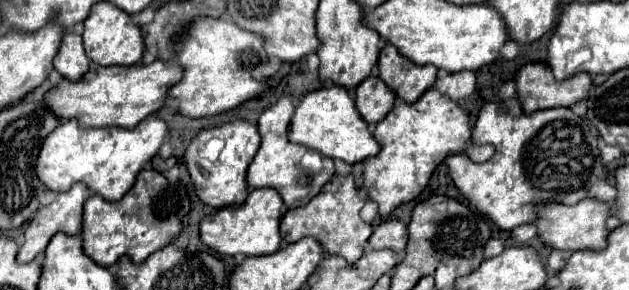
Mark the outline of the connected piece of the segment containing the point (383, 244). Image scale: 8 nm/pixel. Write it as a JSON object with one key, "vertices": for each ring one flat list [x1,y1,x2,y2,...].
{"vertices":[[390,219,374,229,374,233,368,239,368,247,370,249,392,249,400,253,406,247,406,239,408,239,406,225,398,219]]}

